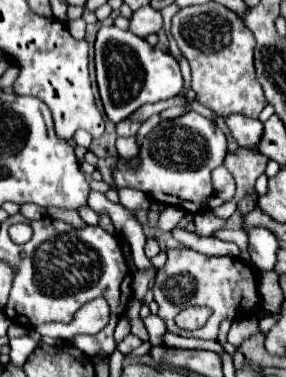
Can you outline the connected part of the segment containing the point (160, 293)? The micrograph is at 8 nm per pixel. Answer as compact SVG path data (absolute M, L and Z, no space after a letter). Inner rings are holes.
M170 248L166 250L166 264L156 274L156 284L152 288L154 302L158 304L158 316L166 322L168 332L180 336L192 336L202 340L216 340L218 324L222 318L244 320L252 318L260 306L258 288L256 288L256 272L244 264L240 258L232 256L204 256L190 248ZM186 306L208 306L212 310L212 320L206 322L202 330L186 332L180 330L174 322L176 314Z

